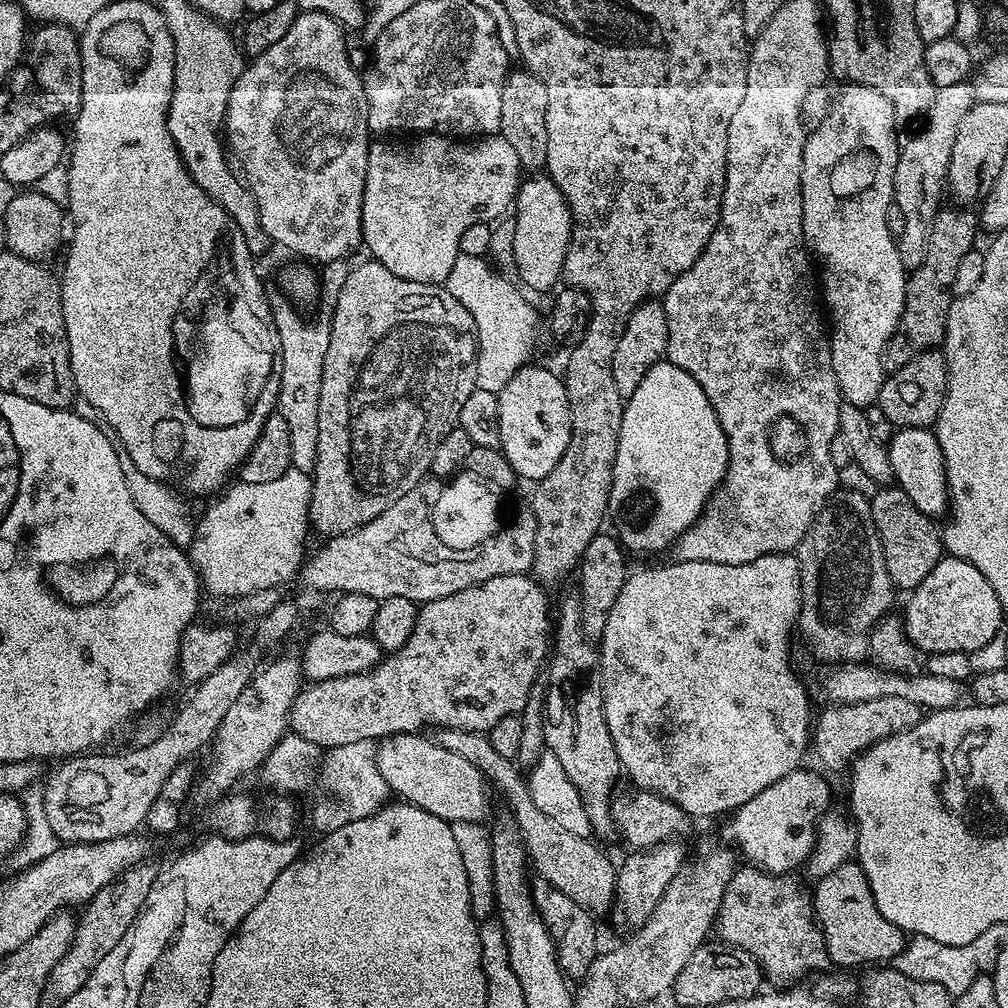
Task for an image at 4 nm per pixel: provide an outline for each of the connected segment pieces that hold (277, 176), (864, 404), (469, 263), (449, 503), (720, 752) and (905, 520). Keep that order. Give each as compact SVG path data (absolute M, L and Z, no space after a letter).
M301 11L296 21L290 26L274 46L271 46L265 53L255 57L245 67L243 74L236 79L230 90L230 98L224 115L223 131L226 133L226 144L231 155L236 155L235 163L240 163L239 171L246 181L262 218L262 226L266 230L269 241L273 245L281 244L292 252L297 252L297 257L308 262L331 262L333 260L344 260L357 247L362 244L362 198L366 186L366 162L368 161L368 150L370 147L370 129L368 126L368 99L361 73L356 73L352 60L348 57L348 44L344 41L345 29L339 20L328 16L325 12Z
M845 83L844 88L836 96L836 101L832 104L832 109L824 116L824 121L816 129L807 133L804 142L804 153L802 154L802 170L800 171L800 193L802 194L802 226L804 227L804 239L811 255L818 261L818 280L822 285L822 300L826 305L826 312L832 315L832 324L830 320L830 343L832 345L832 365L834 374L838 378L838 386L843 403L853 404L859 408L867 409L875 405L880 399L882 382L886 375L886 353L888 343L896 333L896 327L900 325L900 315L904 309L904 281L906 279L906 270L898 258L896 242L886 230L886 210L894 202L892 198L892 183L894 182L894 166L898 162L901 141L896 140L896 124L898 117L894 106L887 100L881 92L878 92L866 86L865 84Z
M460 254L454 266L450 266L446 287L466 310L470 310L470 318L474 318L478 346L476 386L499 394L516 371L531 361L528 359L536 348L536 327L539 324L541 327L542 320L536 317L531 302L523 296L525 293L483 256Z
M462 472L454 476L438 496L437 505L431 512L432 528L440 542L452 550L468 550L478 546L493 533L499 531L500 520L499 493L482 483L479 479Z
M775 552L775 553L774 553L774 554L766 554L766 555L765 555L765 556L763 556L763 557L762 557L762 558L754 558L754 562L742 562L742 563L741 563L741 564L739 564L739 565L738 565L738 566L726 566L726 565L725 565L725 564L719 564L719 563L718 563L718 562L702 562L702 561L701 561L701 560L676 560L676 561L675 561L675 562L671 562L671 563L672 563L672 564L660 564L660 565L658 565L658 566L657 566L657 568L640 568L640 569L638 569L638 570L637 570L637 572L636 572L636 573L634 573L634 571L633 571L633 572L632 572L632 573L631 573L631 574L628 574L628 575L627 575L627 576L626 576L626 578L625 578L625 584L624 584L624 585L623 585L623 586L622 586L622 588L621 588L621 593L620 593L620 594L618 594L618 596L617 596L617 597L616 597L616 599L615 599L615 600L614 600L614 604L613 604L613 605L612 605L612 606L611 606L611 608L610 608L610 612L609 612L609 614L608 614L608 617L607 617L607 618L606 618L606 626L605 626L605 632L604 632L604 633L602 633L602 634L601 634L601 636L600 636L600 638L599 638L599 639L598 639L598 673L599 673L599 672L600 672L600 676L601 676L601 678L602 678L602 679L604 679L604 684L603 684L603 683L602 683L602 695L603 695L603 698L604 698L604 717L605 717L605 718L606 718L606 726L607 726L607 727L608 727L608 729L609 729L609 730L610 730L610 738L614 738L614 750L618 750L618 758L619 758L619 759L620 759L620 767L621 767L621 769L623 769L623 771L624 771L624 772L625 772L625 773L626 773L626 776L629 776L629 778L630 778L630 779L632 779L632 780L633 780L633 782L634 782L634 783L636 783L636 784L633 784L633 785L635 785L635 787L636 787L636 788L637 788L637 789L640 789L640 790L643 790L643 791L645 791L645 792L653 792L653 793L654 793L654 794L658 794L658 795L659 795L659 796L661 796L661 797L662 797L662 798L666 798L666 799L667 799L667 800L669 800L669 801L670 801L670 802L674 802L674 803L675 803L675 804L676 804L676 805L678 805L678 807L680 807L680 808L681 808L681 810L682 810L682 811L683 811L683 812L684 812L684 813L685 813L685 814L687 814L687 815L688 815L688 816L689 816L689 817L690 817L690 818L696 818L696 816L720 816L720 815L722 815L722 816L721 816L721 817L723 817L723 816L724 816L724 815L725 815L725 814L731 814L731 813L733 813L733 812L735 812L735 811L736 811L736 809L738 809L738 808L740 808L740 807L742 807L742 805L744 805L744 804L745 804L745 803L746 803L746 802L750 802L750 798L754 798L754 794L758 794L758 793L759 793L759 792L761 792L761 791L762 791L762 790L766 790L766 786L770 786L770 785L771 785L771 784L773 784L773 783L774 783L774 782L778 782L778 778L786 778L786 774L790 774L790 773L791 773L791 772L795 772L795 771L796 771L796 769L797 769L797 768L799 768L799 767L801 767L801 764L802 764L802 761L803 761L803 760L800 760L800 759L802 759L802 758L803 758L803 756L804 756L804 751L806 751L806 750L807 750L807 751L809 751L809 748L810 748L810 720L809 720L809 724L808 724L808 692L807 692L807 690L806 690L806 689L804 689L804 688L803 688L803 686L802 686L802 685L800 685L800 680L799 680L799 678L798 678L798 677L796 677L796 672L795 672L795 670L794 670L794 669L792 669L792 632L793 632L793 636L794 636L794 629L795 629L795 628L796 628L796 627L797 627L797 624L798 624L798 617L799 617L799 615L800 615L800 562L799 562L799 559L797 559L797 557L796 557L796 556L795 556L795 555L792 555L792 554L789 554L789 553L786 553L786 552Z
M899 486L877 487L875 494L870 497L870 503L886 570L893 585L897 589L917 588L922 578L926 578L926 574L930 574L930 570L934 570L934 566L942 559L942 532L937 521L922 514L922 510L910 502L910 498Z

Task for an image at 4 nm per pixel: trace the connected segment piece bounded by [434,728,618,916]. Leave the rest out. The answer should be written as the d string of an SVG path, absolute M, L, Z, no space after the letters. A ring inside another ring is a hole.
M457 728L439 729L434 736L436 743L444 749L453 750L478 767L480 773L491 785L498 786L503 796L508 798L511 810L516 818L515 825L519 830L528 851L529 863L533 871L543 880L557 886L562 894L567 894L578 906L582 906L593 916L611 911L615 903L617 867L593 843L590 838L579 838L569 834L551 821L535 805L519 765L502 754L497 754L488 738L483 733L459 731Z

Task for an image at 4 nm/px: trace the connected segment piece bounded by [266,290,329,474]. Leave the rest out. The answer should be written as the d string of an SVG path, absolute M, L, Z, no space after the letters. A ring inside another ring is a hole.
M269 291L266 299L282 342L282 374L276 411L286 418L286 426L290 426L292 467L310 474L318 458L318 394L322 390L322 362L326 362L329 325L311 324L283 291Z

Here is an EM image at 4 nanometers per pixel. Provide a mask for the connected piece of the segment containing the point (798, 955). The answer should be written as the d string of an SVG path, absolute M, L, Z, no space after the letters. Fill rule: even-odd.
M755 866L737 867L732 881L726 886L726 894L722 898L722 906L718 910L714 925L715 931L720 931L719 939L727 947L737 948L754 957L761 973L767 979L769 976L776 986L795 985L805 979L803 976L808 976L811 972L819 973L830 964L824 935L816 922L811 895L800 889L800 884L794 877L792 874L773 874Z

